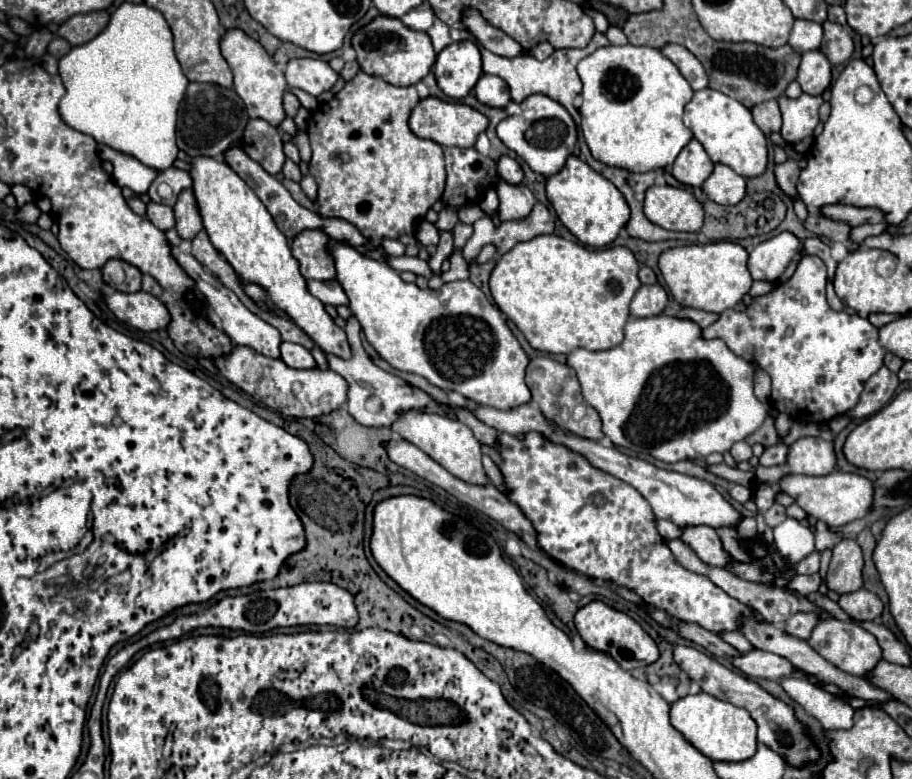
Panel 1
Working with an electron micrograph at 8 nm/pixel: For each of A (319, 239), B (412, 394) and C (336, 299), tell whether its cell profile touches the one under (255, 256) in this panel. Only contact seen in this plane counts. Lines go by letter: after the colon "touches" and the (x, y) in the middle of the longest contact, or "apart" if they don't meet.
A: touches (298, 262)
B: touches (349, 346)
C: touches (314, 295)

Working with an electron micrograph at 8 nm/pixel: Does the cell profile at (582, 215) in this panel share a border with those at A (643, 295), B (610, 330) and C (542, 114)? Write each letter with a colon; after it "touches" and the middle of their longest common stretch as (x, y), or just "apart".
A: apart
B: touches (594, 246)
C: touches (562, 166)

